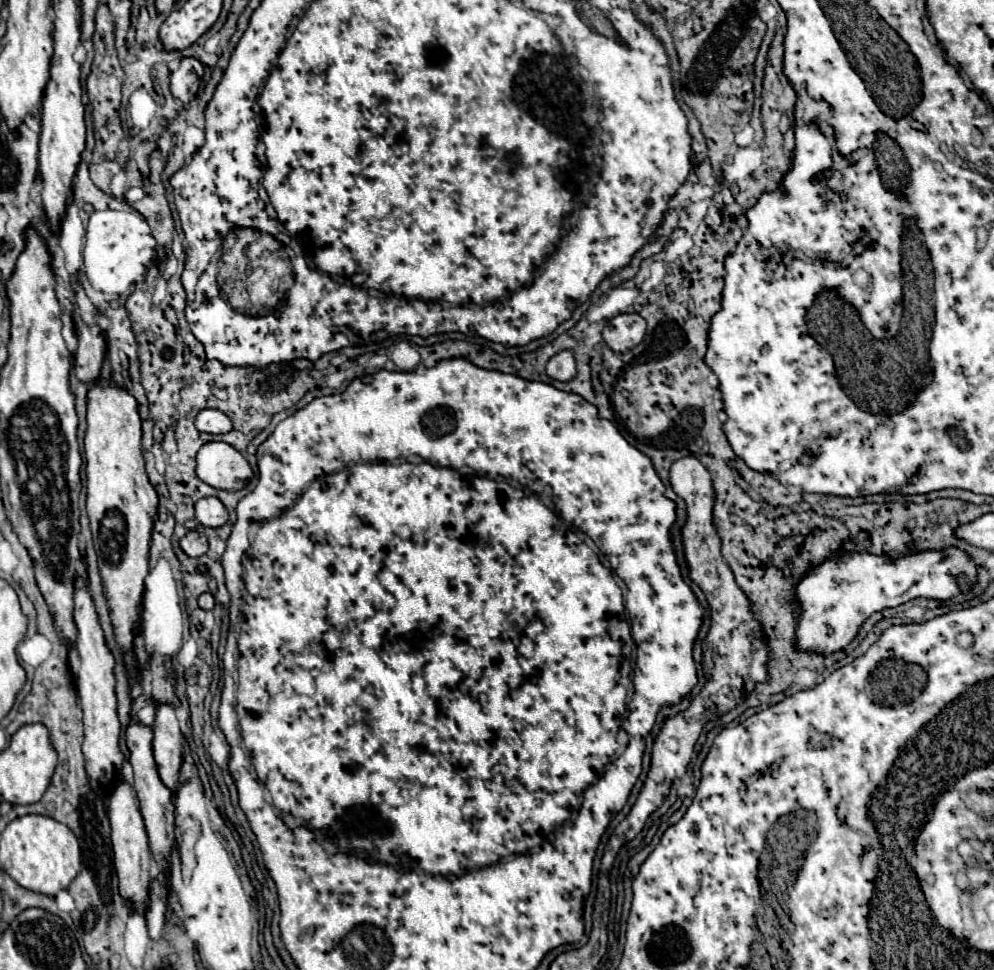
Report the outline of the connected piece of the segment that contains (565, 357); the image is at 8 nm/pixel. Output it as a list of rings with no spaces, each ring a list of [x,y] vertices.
[[[562,350],[556,356],[550,358],[548,368],[546,368],[548,376],[552,380],[560,380],[560,382],[568,382],[576,376],[576,360],[574,354],[570,350]]]

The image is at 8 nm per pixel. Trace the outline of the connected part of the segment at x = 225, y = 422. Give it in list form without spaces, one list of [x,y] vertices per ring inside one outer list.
[[[212,408],[200,410],[194,424],[200,432],[208,432],[208,434],[226,434],[232,430],[232,420],[224,412]]]

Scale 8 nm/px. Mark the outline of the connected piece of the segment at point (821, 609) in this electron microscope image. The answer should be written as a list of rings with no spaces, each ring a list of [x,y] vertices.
[[[846,540],[842,548],[822,560],[820,564],[810,564],[804,576],[794,586],[794,604],[798,608],[798,624],[796,624],[796,650],[800,652],[822,652],[828,656],[846,648],[862,628],[864,620],[874,612],[884,608],[896,608],[914,598],[932,598],[946,602],[956,594],[972,590],[978,582],[978,566],[972,556],[960,548],[944,548],[944,550],[916,550],[914,554],[904,556],[876,556],[868,552],[860,552],[852,540]]]

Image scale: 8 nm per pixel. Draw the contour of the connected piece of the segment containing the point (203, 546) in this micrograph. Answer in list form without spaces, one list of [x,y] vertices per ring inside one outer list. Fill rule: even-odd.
[[[194,530],[194,532],[188,532],[188,534],[180,540],[180,548],[182,548],[188,556],[198,558],[198,556],[202,556],[202,554],[208,552],[208,540],[206,540],[206,536],[204,536],[202,532]]]

